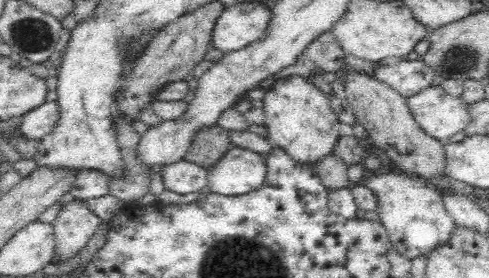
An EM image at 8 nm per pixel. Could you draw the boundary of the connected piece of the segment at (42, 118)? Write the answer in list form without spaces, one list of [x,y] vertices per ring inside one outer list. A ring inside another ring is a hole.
[[[46,101],[22,115],[19,133],[28,140],[40,140],[58,126],[60,107],[56,101]]]

